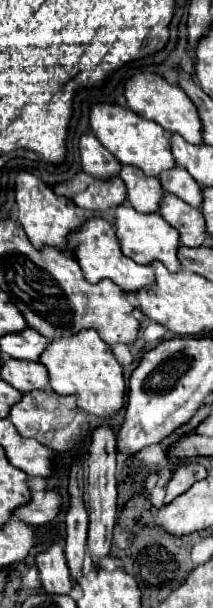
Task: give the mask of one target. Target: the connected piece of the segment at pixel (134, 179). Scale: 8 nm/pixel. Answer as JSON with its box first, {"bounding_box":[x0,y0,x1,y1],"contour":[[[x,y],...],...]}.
{"bounding_box":[119,166,163,212],"contour":[[[121,166],[119,176],[127,186],[127,200],[137,212],[157,212],[163,196],[159,178],[147,178],[133,166]]]}

